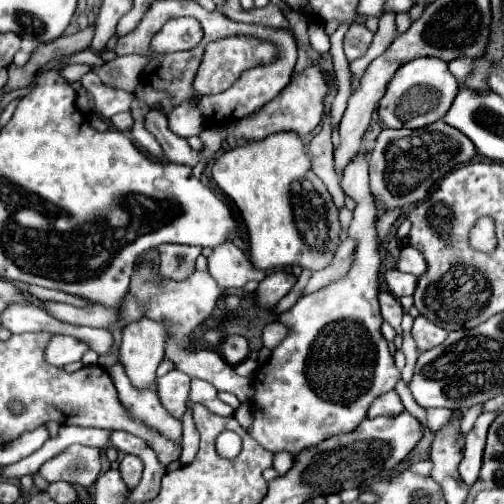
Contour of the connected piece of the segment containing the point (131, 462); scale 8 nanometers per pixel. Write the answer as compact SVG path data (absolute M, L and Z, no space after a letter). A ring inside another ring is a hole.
M126 455L122 461L120 461L120 475L124 479L124 483L128 485L128 489L134 489L142 477L142 461L134 455Z

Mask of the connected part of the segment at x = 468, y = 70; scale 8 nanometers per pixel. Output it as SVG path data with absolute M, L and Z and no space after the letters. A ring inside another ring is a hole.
M462 57L462 59L456 59L456 61L450 61L450 73L458 79L458 81L464 81L472 75L474 71L474 61L468 59L468 57Z

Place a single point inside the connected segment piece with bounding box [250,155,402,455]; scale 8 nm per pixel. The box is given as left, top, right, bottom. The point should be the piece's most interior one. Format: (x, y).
(335, 353)

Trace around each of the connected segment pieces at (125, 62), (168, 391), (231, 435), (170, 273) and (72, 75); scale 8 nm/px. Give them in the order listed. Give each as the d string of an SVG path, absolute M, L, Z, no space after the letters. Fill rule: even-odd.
M124 55L106 61L104 65L94 65L92 71L102 79L104 85L112 89L122 89L134 93L140 83L140 73L144 69L144 57L140 55Z
M178 369L166 373L164 377L158 377L158 381L156 381L156 393L158 393L162 405L176 419L182 419L182 415L184 415L188 391L190 391L190 377L186 373L180 373Z
M232 431L221 433L216 440L216 450L220 457L233 459L241 451L241 447L241 438Z
M162 243L156 247L160 253L160 265L158 273L164 279L170 281L184 281L196 271L196 259L202 253L200 247L188 247L188 245L172 245Z
M68 65L60 71L60 75L68 81L68 83L74 83L74 81L80 81L80 77L84 75L84 65Z

